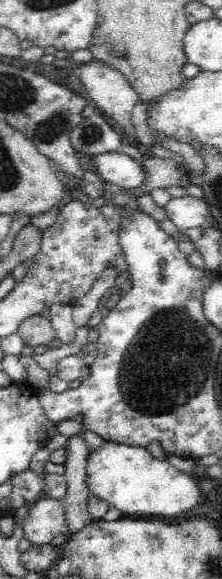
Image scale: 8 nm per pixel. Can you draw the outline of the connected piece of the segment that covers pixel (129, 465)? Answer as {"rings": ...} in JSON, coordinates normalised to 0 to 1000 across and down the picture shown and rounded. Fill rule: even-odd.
{"rings":[[[473,760],[450,775],[405,779],[387,803],[401,851],[523,876],[572,893],[712,893],[739,900],[820,896],[919,869],[865,820],[802,813],[739,793],[685,788],[658,772]]]}

